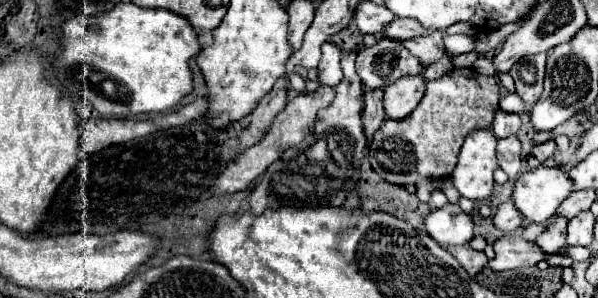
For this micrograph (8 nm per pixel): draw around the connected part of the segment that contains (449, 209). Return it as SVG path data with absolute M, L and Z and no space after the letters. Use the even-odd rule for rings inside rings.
M455 204L435 208L425 218L427 234L441 246L467 244L473 238L473 218Z

